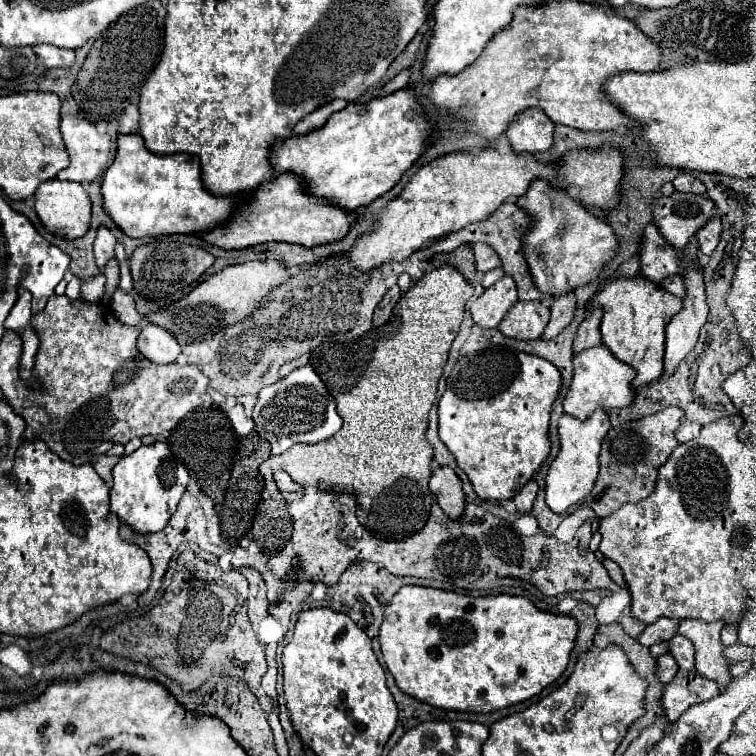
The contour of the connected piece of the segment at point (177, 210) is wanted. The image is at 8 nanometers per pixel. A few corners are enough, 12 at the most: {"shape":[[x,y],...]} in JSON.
{"shape":[[119,134],[103,210],[131,238],[225,224],[193,154]]}

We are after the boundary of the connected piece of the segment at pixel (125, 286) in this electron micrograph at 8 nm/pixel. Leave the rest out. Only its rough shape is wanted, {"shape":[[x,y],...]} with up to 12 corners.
{"shape":[[129,262],[121,266],[121,284],[123,292],[133,292],[133,280],[129,272]]}

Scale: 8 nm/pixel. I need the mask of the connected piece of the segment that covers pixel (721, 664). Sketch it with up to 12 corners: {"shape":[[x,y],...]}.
{"shape":[[681,620],[695,670],[725,692],[733,680],[719,632],[725,622]]}

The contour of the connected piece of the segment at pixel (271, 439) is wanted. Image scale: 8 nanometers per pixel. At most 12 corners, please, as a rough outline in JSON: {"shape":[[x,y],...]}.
{"shape":[[311,366],[259,392],[257,434],[283,454],[343,424]]}

